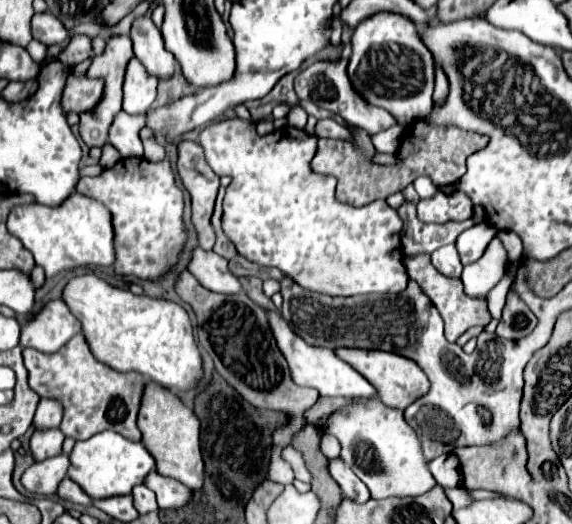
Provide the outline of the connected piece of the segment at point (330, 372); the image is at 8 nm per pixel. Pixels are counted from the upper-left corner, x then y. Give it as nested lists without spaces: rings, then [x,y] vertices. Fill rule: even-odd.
[[[267,311],[269,315],[269,323],[273,327],[273,335],[277,339],[277,345],[281,347],[281,353],[285,355],[289,367],[291,367],[291,375],[293,381],[297,381],[297,385],[301,387],[313,387],[319,391],[321,397],[375,397],[377,389],[361,375],[357,373],[349,363],[341,361],[335,351],[323,351],[323,347],[307,347],[307,343],[303,339],[297,339],[297,335],[293,335],[291,327],[285,323],[285,319],[273,311]]]

